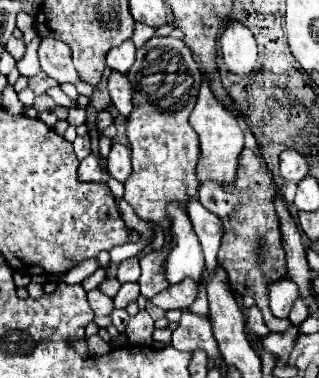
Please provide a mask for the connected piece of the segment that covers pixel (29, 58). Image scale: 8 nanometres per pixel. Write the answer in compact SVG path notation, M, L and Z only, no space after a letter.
M37 36L26 46L23 58L17 62L19 74L23 74L23 76L27 76L27 78L29 78L29 76L35 76L35 74L41 70L37 53L39 42L40 38Z

